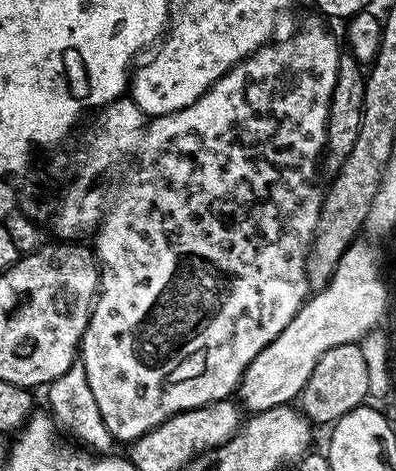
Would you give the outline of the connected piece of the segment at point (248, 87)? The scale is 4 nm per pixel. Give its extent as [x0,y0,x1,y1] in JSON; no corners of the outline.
[80,26,340,443]

